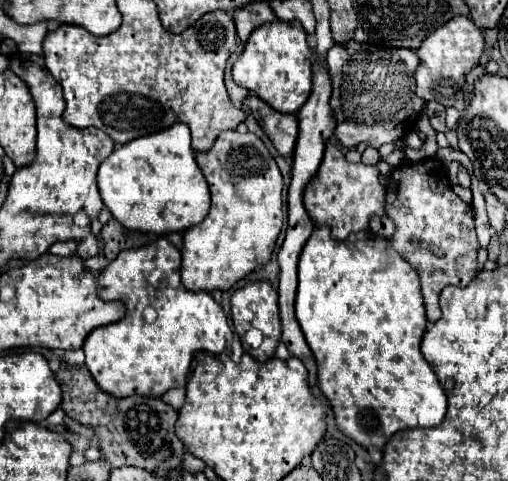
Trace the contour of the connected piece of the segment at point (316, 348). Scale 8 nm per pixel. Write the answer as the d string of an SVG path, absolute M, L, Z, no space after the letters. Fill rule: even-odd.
M316 227L308 239L308 243L304 245L304 251L300 255L300 263L298 263L298 291L296 291L296 319L306 335L306 341L316 357L316 365L318 365L317 385L320 392L330 403L334 415L336 415L336 425L338 429L348 435L350 439L354 439L358 445L362 447L376 447L376 449L384 449L384 445L388 443L388 439L402 431L402 429L414 429L414 427L436 427L444 415L446 415L446 395L436 379L436 375L432 373L430 365L426 363L426 359L420 353L420 341L422 335L426 331L426 311L424 311L424 303L422 303L422 295L420 295L420 283L418 283L418 273L390 247L388 239L372 233L372 231L360 231L360 233L352 233L348 235L348 239L344 241L336 241L330 235L328 227Z

